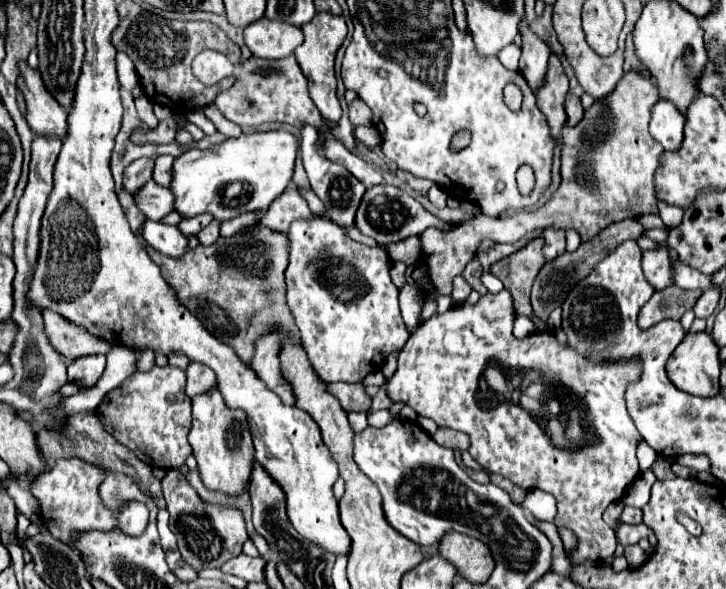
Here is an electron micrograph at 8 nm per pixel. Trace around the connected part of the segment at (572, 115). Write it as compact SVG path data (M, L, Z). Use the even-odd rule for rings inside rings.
M567 95L565 101L565 113L567 113L567 125L577 125L583 119L583 107L581 107L581 99L577 95Z

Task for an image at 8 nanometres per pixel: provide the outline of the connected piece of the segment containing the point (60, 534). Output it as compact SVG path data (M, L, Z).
M57 461L49 473L37 477L31 487L31 495L39 501L41 519L47 531L59 541L69 541L75 531L109 531L123 529L127 535L141 535L147 525L149 509L137 501L127 501L119 511L113 511L103 505L99 497L99 485L105 481L105 469L97 469L97 465L89 461Z

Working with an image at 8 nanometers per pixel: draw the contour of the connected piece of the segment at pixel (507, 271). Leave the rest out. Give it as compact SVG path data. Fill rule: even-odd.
M539 235L539 237L531 239L521 251L513 253L489 267L489 271L503 281L505 289L509 289L509 293L513 297L515 313L529 317L537 329L547 327L537 317L533 317L533 309L529 303L533 277L539 273L541 265L545 265L545 257L541 255L541 249L543 249L543 237Z

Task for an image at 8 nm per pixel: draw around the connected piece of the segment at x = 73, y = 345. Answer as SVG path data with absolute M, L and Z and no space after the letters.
M45 311L43 323L45 323L45 333L49 343L67 361L75 361L85 355L105 355L113 347L107 341L89 335L85 329L61 319L61 315L57 313Z

